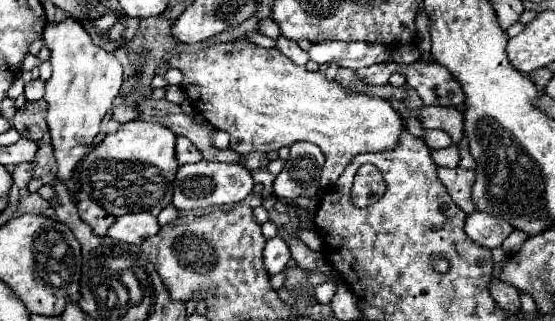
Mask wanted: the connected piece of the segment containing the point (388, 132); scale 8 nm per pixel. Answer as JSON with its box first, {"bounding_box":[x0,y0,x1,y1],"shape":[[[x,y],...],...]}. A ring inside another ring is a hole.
{"bounding_box":[170,42,404,188],"shape":[[[226,42],[202,48],[198,52],[178,54],[170,60],[170,68],[184,72],[182,88],[196,110],[214,128],[230,134],[230,150],[238,154],[250,154],[252,150],[268,154],[278,152],[282,146],[292,146],[294,142],[312,142],[320,146],[326,156],[320,180],[322,188],[332,186],[356,154],[394,150],[404,128],[400,114],[390,106],[388,100],[348,92],[338,82],[328,82],[322,72],[308,72],[304,66],[296,66],[278,48],[248,46],[246,42]]]}

